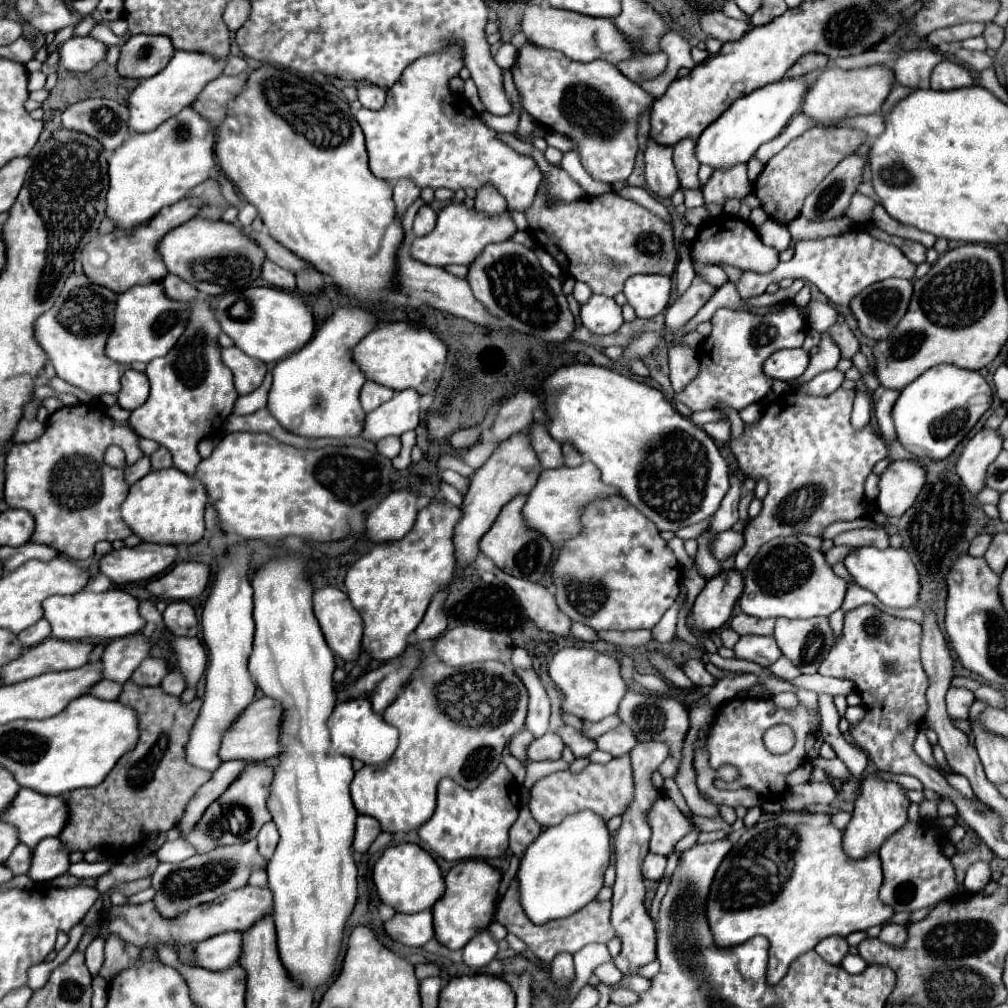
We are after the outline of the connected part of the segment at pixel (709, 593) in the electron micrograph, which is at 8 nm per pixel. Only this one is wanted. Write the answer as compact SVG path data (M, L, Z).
M736 568L722 570L718 576L710 578L694 602L688 628L692 632L706 634L724 626L730 620L732 608L742 596L742 590L742 572L738 572Z

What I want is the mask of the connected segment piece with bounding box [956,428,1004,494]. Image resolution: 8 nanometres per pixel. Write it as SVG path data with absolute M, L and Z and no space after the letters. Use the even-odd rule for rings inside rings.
M982 428L964 446L964 450L958 458L956 470L958 470L958 476L962 478L964 486L972 494L976 494L978 490L984 488L986 468L1000 454L1002 442L1004 442L1004 438L1000 436L998 430Z

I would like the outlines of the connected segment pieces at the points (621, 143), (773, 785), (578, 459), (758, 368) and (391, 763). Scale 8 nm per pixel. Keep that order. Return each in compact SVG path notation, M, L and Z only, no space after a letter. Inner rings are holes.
M530 42L518 48L518 58L510 70L524 110L540 124L572 138L582 166L594 180L606 184L628 180L638 152L638 114L654 102L640 84L628 80L606 60L574 62L556 50L546 50Z
M732 698L726 704L722 704L716 720L712 722L712 728L706 736L706 750L708 750L708 764L710 768L720 768L724 764L734 764L740 768L740 778L732 784L740 784L744 788L756 790L764 800L780 798L788 784L786 776L796 770L804 758L804 742L810 732L810 714L804 706L798 706L796 710L776 710L774 702L770 698ZM772 724L788 724L796 734L796 744L788 754L772 754L766 750L762 736Z
M564 444L562 446L562 452L564 452L564 466L572 468L572 466L580 466L584 462L584 458L574 450L574 446L570 444Z
M786 304L784 310L768 314L768 316L754 316L750 312L736 312L736 310L728 310L728 308L720 308L716 310L714 318L712 318L712 332L708 338L702 340L702 344L698 346L698 358L700 358L700 376L696 380L692 380L684 392L676 394L674 400L676 402L684 402L690 410L698 412L698 410L710 410L716 406L716 402L726 402L728 406L742 410L752 402L760 402L772 388L773 379L765 375L762 366L764 360L774 354L776 350L782 348L800 348L806 336L806 320L798 314L796 304Z
M430 660L384 710L384 720L400 732L398 748L384 764L364 766L356 772L350 786L354 808L358 814L376 818L382 832L388 834L420 828L434 814L436 788L442 778L454 778L462 788L474 790L494 772L504 746L516 732L524 730L526 706L524 684L502 662L452 668L440 660ZM450 708L460 708L468 726L452 720Z

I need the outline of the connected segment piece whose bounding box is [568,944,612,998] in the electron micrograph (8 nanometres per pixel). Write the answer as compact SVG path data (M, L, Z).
M588 944L580 952L574 954L574 966L576 966L576 980L570 986L570 998L576 998L578 990L588 984L588 978L592 976L594 968L612 962L612 956L604 944Z

